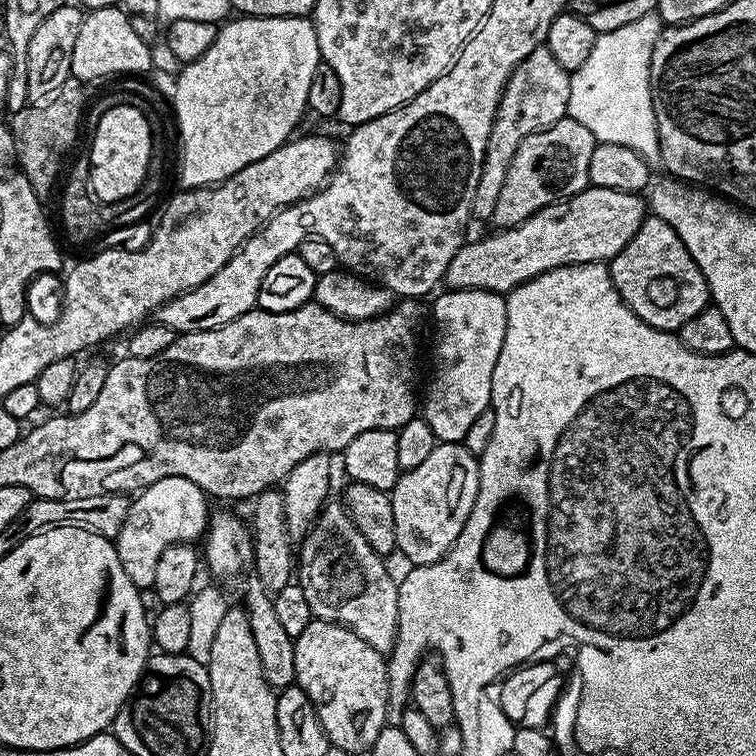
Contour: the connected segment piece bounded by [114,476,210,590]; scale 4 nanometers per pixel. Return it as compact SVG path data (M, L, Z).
M177 476L154 482L131 501L126 522L122 522L122 530L118 530L114 543L118 562L122 562L126 578L130 578L136 588L151 589L162 550L175 544L192 544L207 533L210 519L208 503L209 497L194 486L190 478Z

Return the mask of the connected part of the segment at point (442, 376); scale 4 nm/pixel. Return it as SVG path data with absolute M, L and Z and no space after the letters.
M477 288L447 289L434 299L432 320L436 323L436 373L428 384L428 393L422 396L422 418L434 430L437 441L445 444L458 444L473 425L474 420L492 402L492 375L506 338L507 299L498 292L478 290Z

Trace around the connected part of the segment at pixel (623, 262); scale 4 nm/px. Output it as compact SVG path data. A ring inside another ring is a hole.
M654 215L644 219L640 229L634 234L634 238L630 238L630 242L611 257L610 271L618 294L628 303L630 310L634 310L634 314L638 314L642 322L660 328L664 332L676 332L686 322L690 322L694 314L698 314L710 304L708 283L702 270L698 270L694 258L690 258L678 234L674 234L674 230L669 224L662 222L662 218Z

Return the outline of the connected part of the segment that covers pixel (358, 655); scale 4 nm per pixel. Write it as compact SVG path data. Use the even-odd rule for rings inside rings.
M314 618L295 641L296 684L315 706L322 730L328 735L329 745L346 750L350 754L371 753L378 734L385 728L390 716L388 711L388 665L385 657L378 650L374 650L374 646L358 638L358 634L329 620Z

